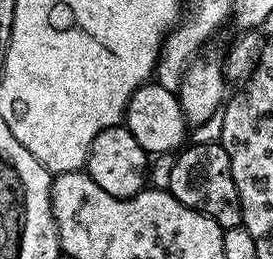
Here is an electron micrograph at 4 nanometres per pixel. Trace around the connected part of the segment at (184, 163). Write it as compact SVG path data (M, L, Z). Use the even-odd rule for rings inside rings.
M212 139L204 145L188 144L172 161L175 162L167 173L165 185L177 200L201 215L209 215L209 219L216 221L224 230L243 224L241 199L237 183L233 183L233 167L229 163L229 151L225 151L222 143Z

